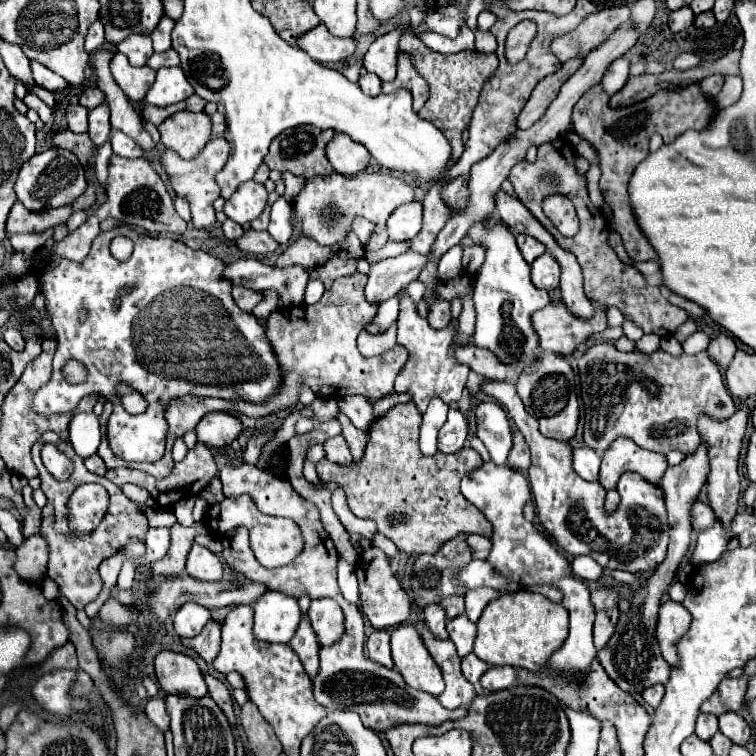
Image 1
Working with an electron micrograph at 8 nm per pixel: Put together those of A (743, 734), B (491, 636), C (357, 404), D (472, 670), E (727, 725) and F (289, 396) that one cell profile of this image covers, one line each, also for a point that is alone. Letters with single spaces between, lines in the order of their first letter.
A E
B
C
D
F

